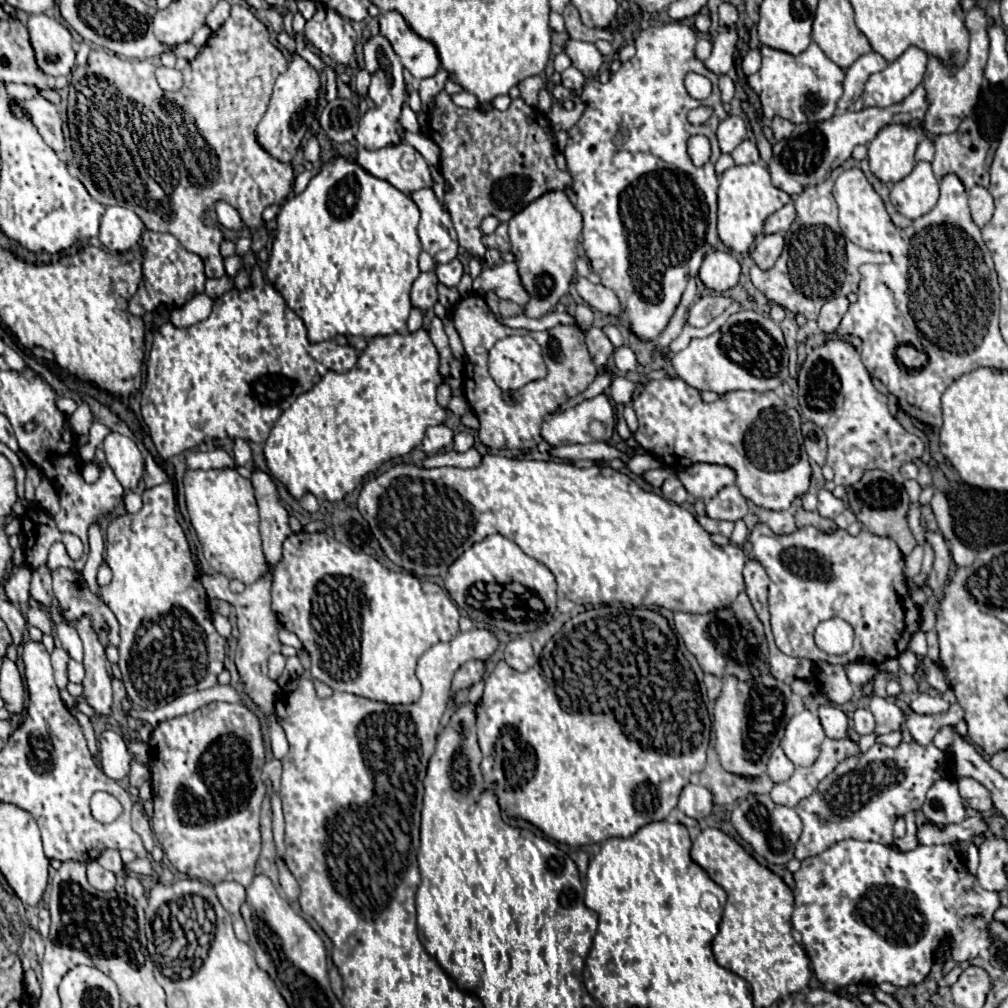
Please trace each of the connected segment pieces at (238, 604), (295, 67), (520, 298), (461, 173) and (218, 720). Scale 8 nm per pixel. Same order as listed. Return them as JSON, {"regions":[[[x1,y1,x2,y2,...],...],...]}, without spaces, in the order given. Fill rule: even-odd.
{"regions":[[[268,570,260,580,246,586,242,594,224,592,224,600,236,608,236,622,240,630,236,658,234,658,238,674,240,674,240,682,244,686,244,692,254,700,254,704,264,712,266,718,274,712,274,698,276,698,276,692,280,690,280,684,268,678,268,658,270,654,280,652,280,646,282,646,278,640,278,632,282,626,276,620,276,614,272,612,272,594,270,594,272,580,274,580,272,570]],[[278,34,277,39,292,54,292,62,288,64,286,72,278,76,274,84,270,106,262,122,258,124,258,142,280,162,290,162,296,156,300,142,304,140,306,132,310,130,316,118,316,108,318,108,318,98,320,98,320,74,304,58,300,58,300,54,296,52,296,42,291,36]],[[498,264,492,268,484,268,482,274,474,280,474,292,486,294,486,292,496,292,498,298,512,300,516,304,526,304,528,294,520,284,520,276,516,270,516,264]],[[442,90,436,96,434,108,430,110,430,132,428,134,440,148,440,172,448,184,448,190,444,194,444,204,454,222,458,242,470,256,484,258,486,254,486,248,480,240,482,238,480,224,486,216,496,216,500,222,508,222,512,216,516,216,516,212,522,212,532,200,538,200,540,196,554,192,554,190,564,192,568,186,572,186,570,172,560,170,556,166,554,134,552,134,552,126,546,114,524,104,522,98,512,100,510,108,504,112,496,108,488,112,478,112,478,110,466,110,466,108,456,106,450,100,450,94]],[[210,702,210,704,206,704,204,708,198,708,192,714,184,714,184,716,160,722,152,732,152,738,150,738,148,746,150,746,150,772,152,772,152,800,154,800,154,816,150,818,150,822,152,822,154,836,160,842,160,846,164,848,170,864,178,872,182,872,182,874,186,874,190,878,196,878,200,882,218,884,218,882,232,880,232,882,238,882,242,886,248,886,252,882,252,878,254,878,254,864,256,864,258,854,260,854,258,820,260,820,260,804,262,804,264,794,266,794,266,788,264,788,264,784,260,780,260,768,264,764,264,744,262,744,258,718,244,704]]]}

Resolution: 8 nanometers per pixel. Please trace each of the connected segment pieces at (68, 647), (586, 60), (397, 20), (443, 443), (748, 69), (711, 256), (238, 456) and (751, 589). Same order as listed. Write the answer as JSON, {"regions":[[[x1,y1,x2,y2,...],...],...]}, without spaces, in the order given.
{"regions":[[[58,622,56,624,56,634,64,646,64,650,76,660,76,662,82,662,82,644,80,644,80,636,76,632,74,626,66,624,66,622]],[[568,40,566,44,566,54,570,56,572,64,590,80,596,78,602,66,602,54,596,50,594,44,590,42,578,42,578,40]],[[386,12,380,16,380,34,390,40,394,52,402,60,402,66,414,78,422,80,438,72,440,60,434,44,412,32,398,12]],[[444,424,432,426,432,428,426,430,426,436,424,436,424,440,422,440,422,444,418,448,422,452,426,452,426,454,434,454,434,452,438,452,442,448,450,448,452,446,452,436,454,436,452,430,446,428]],[[754,48,754,50,750,50,750,52,744,56,744,60,742,60,742,70,744,70,744,74,748,76,748,74,758,72,758,68,760,68,760,50]],[[712,250,702,260,698,276,700,276,700,280,704,282,706,288,720,294,720,292,726,292,728,288,738,284,738,280,740,280,740,264,736,262,736,258,730,252]],[[234,440,234,460,238,466,250,466,252,464,252,448,244,440]],[[750,558,744,566,744,580,746,580,746,594,765,628,767,641,774,642,774,636,770,624,770,613,768,609,768,574,762,568,762,564,754,558]]]}

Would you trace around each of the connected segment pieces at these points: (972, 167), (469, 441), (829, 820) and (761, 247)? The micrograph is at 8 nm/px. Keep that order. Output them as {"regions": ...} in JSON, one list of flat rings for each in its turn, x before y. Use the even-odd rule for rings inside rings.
{"regions":[[[967,117,954,134,936,136,934,146,936,146,936,156,932,160,932,170,934,170,934,176,938,180,942,180,946,174,954,174,954,176,958,176,962,180,962,184,964,184,964,188,968,192,976,184,988,188,990,176,988,176,988,170,986,170,984,162,986,162,986,154,988,154,990,148,990,141,981,135,974,117]],[[458,432,454,436,454,452,468,452,474,446,474,436,470,432]],[[902,742,898,748,874,744,866,754,842,760,838,768,824,778,824,784,828,786,824,790,824,812,796,808,804,824,802,836,796,844,796,858,804,860,816,856,846,838,892,844,892,826,896,818,910,810,918,810,926,800,928,788,946,772,952,776,950,768,946,768,944,752,934,744,920,746,916,742],[842,786,846,790,846,802,836,798]],[[768,234,756,244,752,258,762,270,768,270,774,266,776,258,780,256,782,250,784,250,784,236,782,234]]]}

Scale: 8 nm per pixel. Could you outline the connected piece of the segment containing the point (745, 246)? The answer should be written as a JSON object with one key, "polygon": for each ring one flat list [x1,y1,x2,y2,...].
{"polygon":[[762,164,732,166,720,176,718,186,718,234,734,252,748,252,762,232,764,220,790,202,791,197,770,182,770,172]]}

